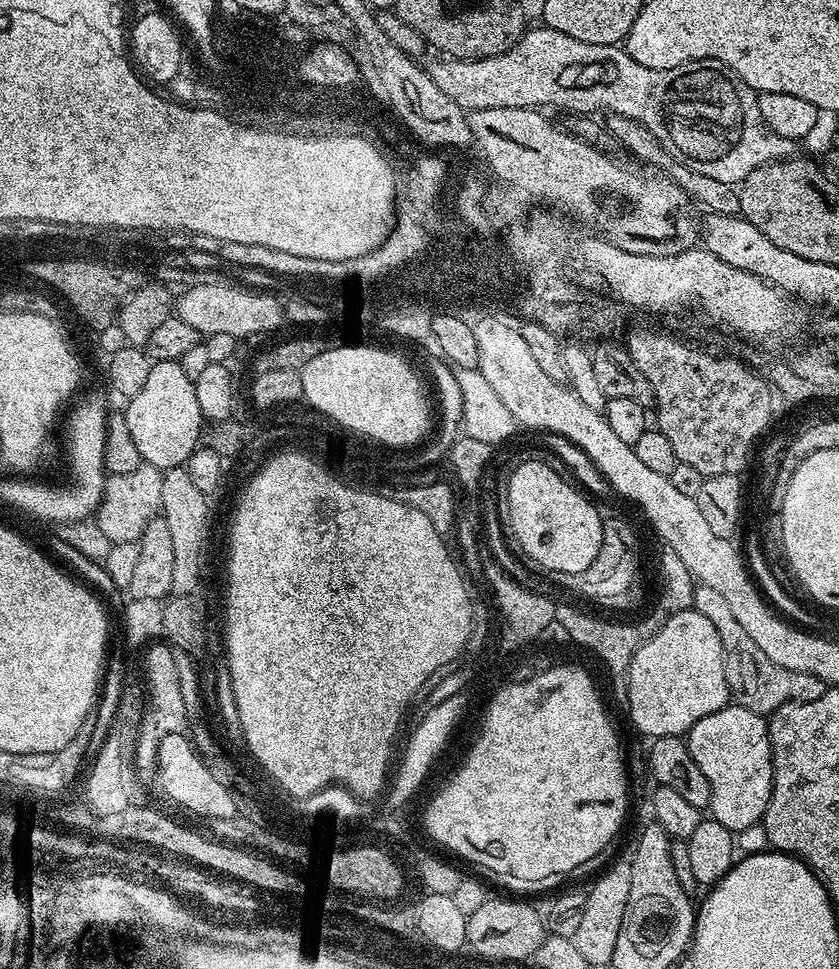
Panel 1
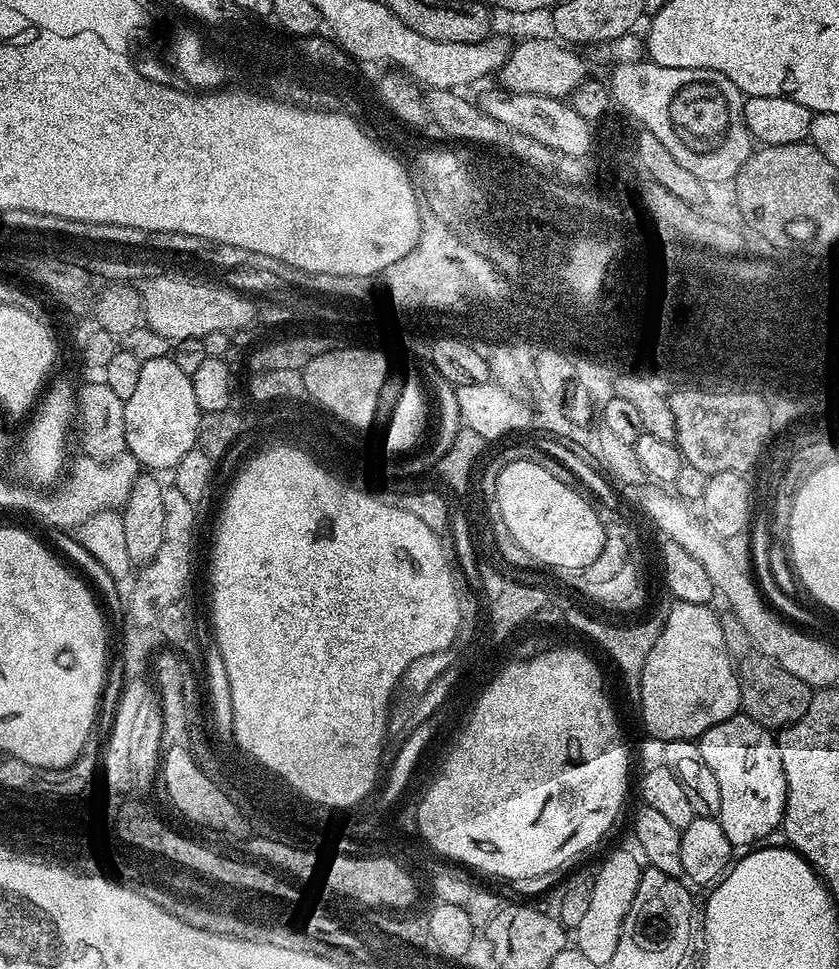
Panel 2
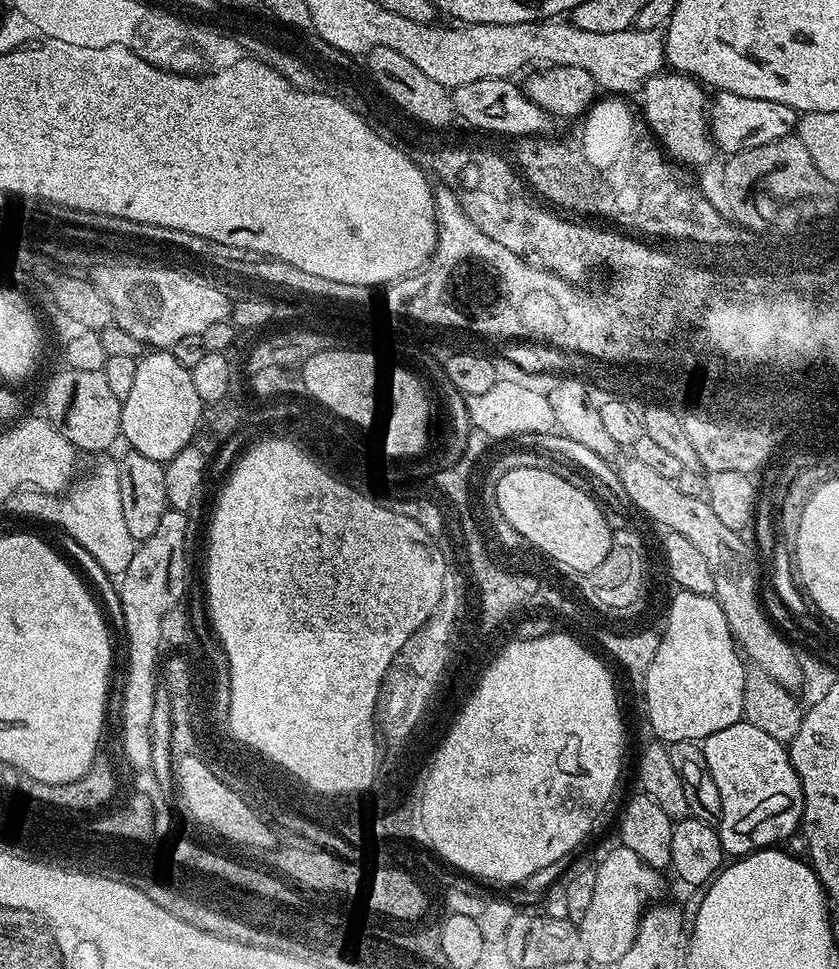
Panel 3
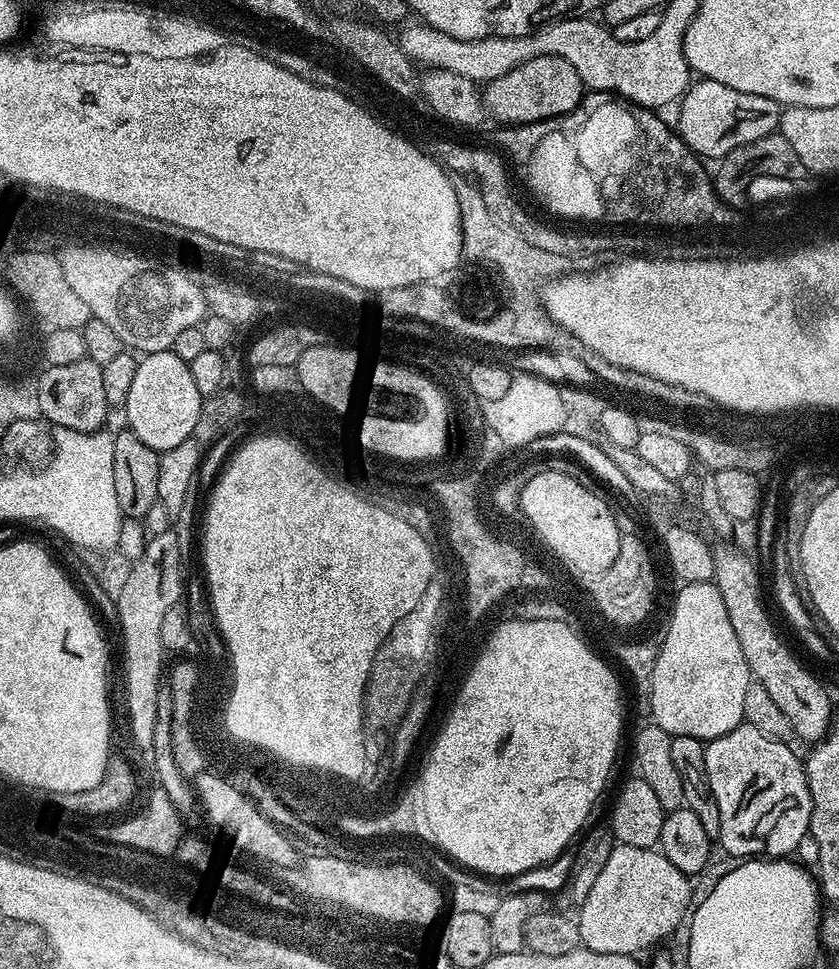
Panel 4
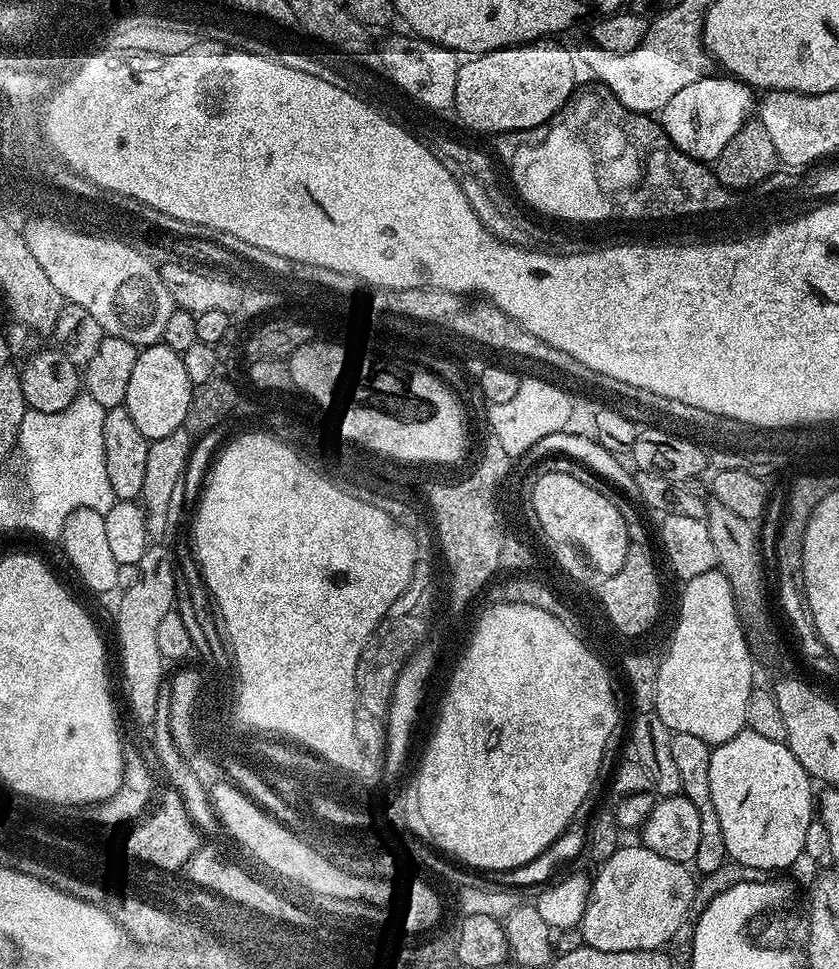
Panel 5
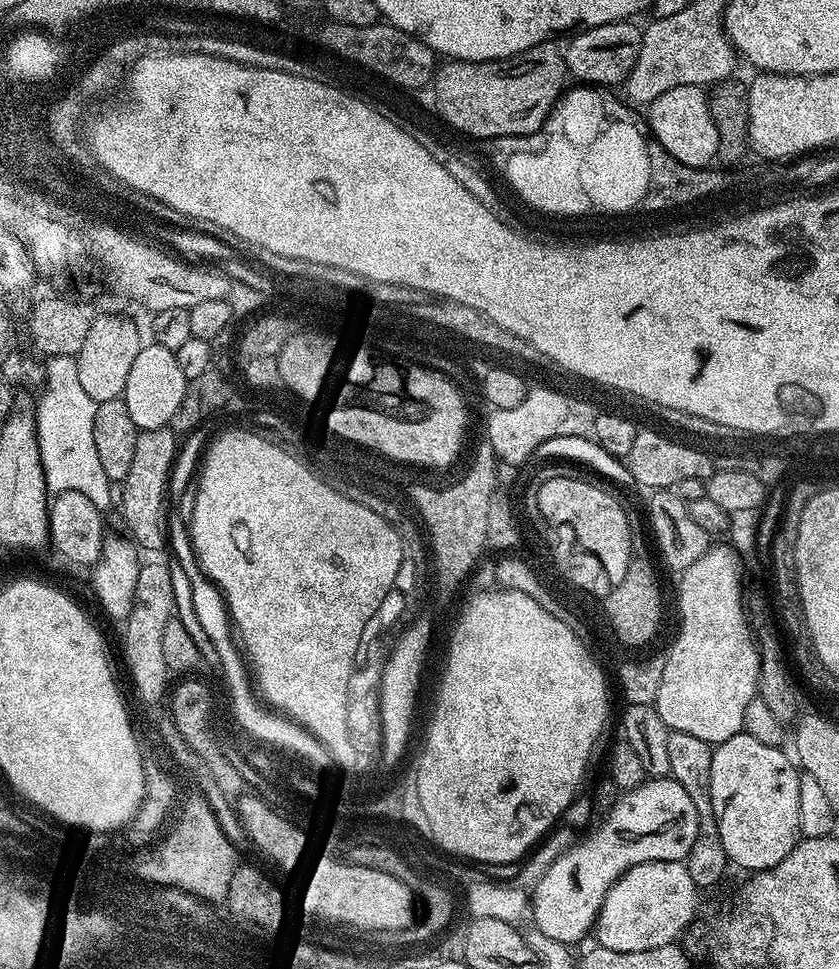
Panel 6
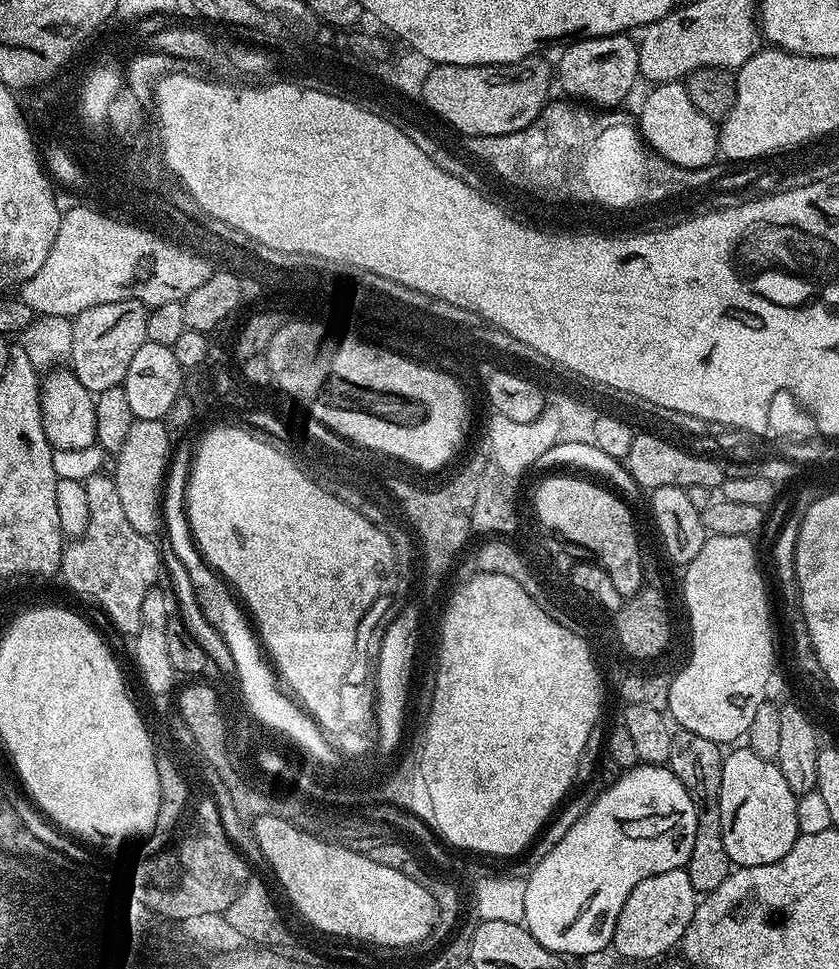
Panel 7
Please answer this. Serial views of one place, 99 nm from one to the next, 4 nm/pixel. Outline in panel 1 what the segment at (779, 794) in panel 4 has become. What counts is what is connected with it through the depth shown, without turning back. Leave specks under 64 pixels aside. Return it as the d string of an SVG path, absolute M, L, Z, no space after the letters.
M729 702L722 710L706 714L686 733L686 743L698 770L710 782L710 816L733 834L761 823L772 793L772 747L768 720Z

